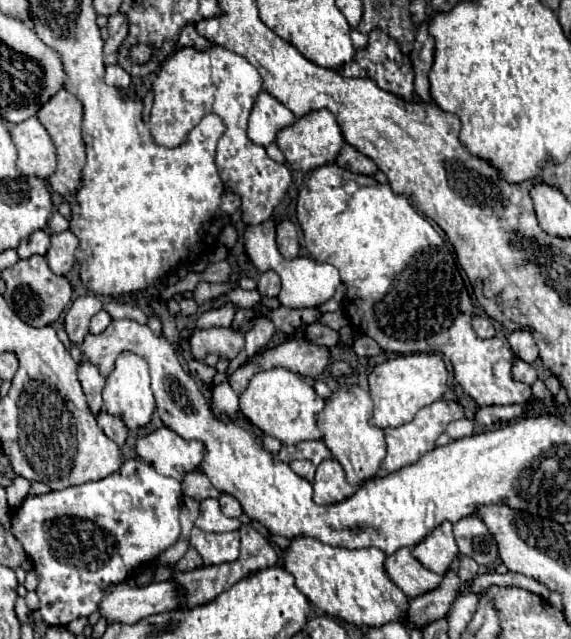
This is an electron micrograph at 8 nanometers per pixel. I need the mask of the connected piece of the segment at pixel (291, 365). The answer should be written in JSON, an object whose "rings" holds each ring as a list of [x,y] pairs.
{"rings":[[[303,328],[295,332],[295,340],[287,340],[285,344],[277,346],[275,350],[267,350],[263,356],[257,356],[247,366],[241,366],[237,370],[237,384],[231,384],[231,388],[239,394],[245,390],[251,376],[259,370],[267,370],[273,366],[289,368],[291,372],[299,372],[303,378],[317,378],[323,374],[323,370],[329,364],[329,348],[313,346],[307,340],[301,338]]]}

